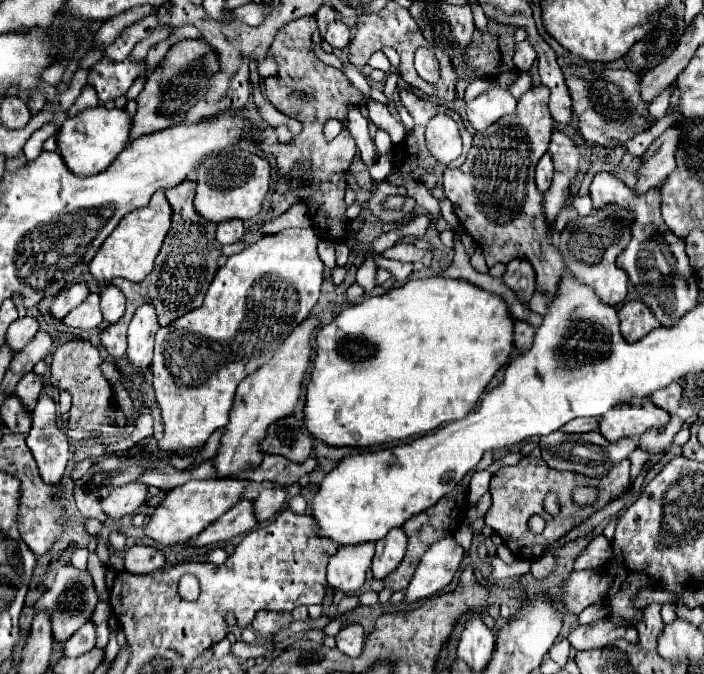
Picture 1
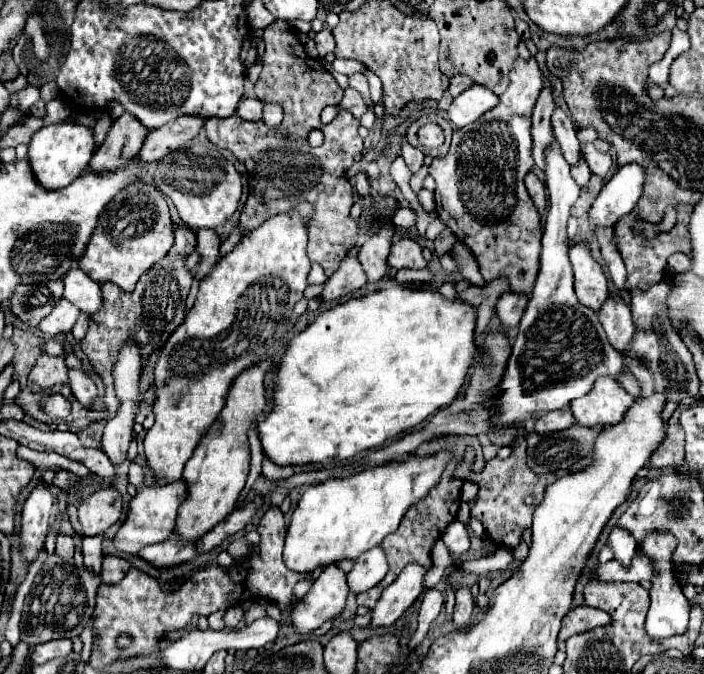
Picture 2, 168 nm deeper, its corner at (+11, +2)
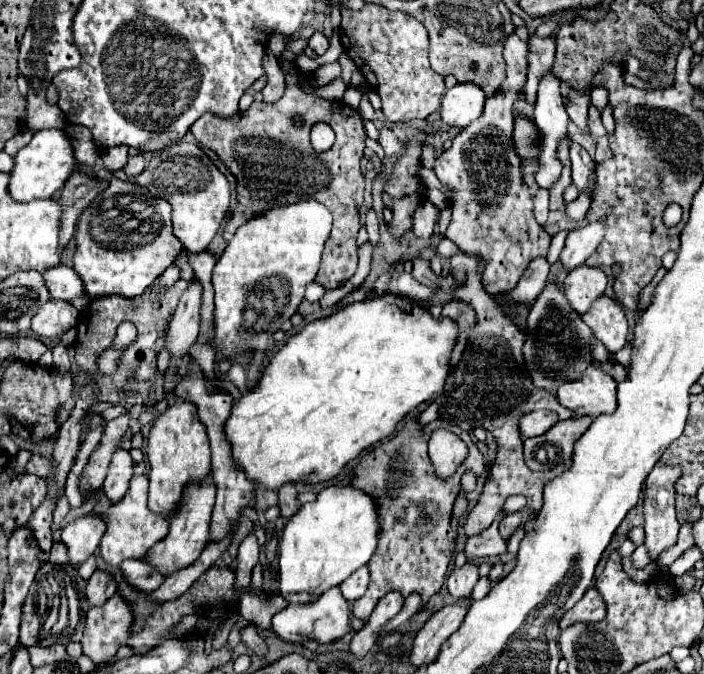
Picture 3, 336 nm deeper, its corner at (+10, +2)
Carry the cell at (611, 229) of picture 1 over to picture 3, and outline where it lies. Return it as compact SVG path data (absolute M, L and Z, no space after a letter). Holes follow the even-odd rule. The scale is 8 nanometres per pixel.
M581 264L567 274L563 288L573 310L585 314L591 308L591 304L599 296L603 296L607 288L607 276L601 268L591 268L587 264Z

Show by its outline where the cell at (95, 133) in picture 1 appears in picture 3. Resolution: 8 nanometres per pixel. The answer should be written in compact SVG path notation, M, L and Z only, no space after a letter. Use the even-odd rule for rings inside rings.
M51 128L51 130L35 132L33 140L23 150L19 150L15 156L15 168L11 170L9 192L19 202L55 196L65 186L65 182L69 180L69 176L75 170L75 158L73 156L75 156L73 140L63 130Z

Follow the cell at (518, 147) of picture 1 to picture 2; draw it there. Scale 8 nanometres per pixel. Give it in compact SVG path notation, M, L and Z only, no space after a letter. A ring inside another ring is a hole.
M530 56L528 60L516 58L514 68L510 70L510 86L500 94L498 106L488 110L484 118L454 130L452 146L446 156L434 158L430 164L430 176L436 180L436 212L440 220L454 232L458 242L466 244L480 268L480 274L486 282L496 278L508 278L510 288L526 290L534 286L538 268L540 268L540 240L542 240L542 222L534 202L530 200L524 178L532 170L532 138L530 138L530 116L536 104L536 98L544 86L542 72Z

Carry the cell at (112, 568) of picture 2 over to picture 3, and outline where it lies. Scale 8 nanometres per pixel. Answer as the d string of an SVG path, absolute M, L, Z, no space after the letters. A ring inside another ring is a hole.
M95 570L93 576L87 580L87 598L91 606L99 606L107 598L111 598L115 592L117 592L115 578L103 570Z

